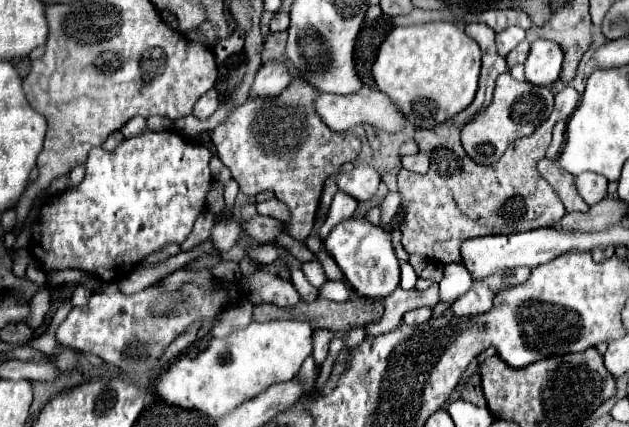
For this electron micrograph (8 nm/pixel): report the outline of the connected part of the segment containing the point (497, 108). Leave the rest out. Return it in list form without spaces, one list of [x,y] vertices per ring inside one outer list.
[[[503,73],[497,77],[491,105],[461,129],[463,149],[475,163],[491,165],[501,159],[511,141],[523,135],[531,135],[551,115],[551,109],[553,109],[553,93],[549,87],[521,83],[515,81],[509,73]]]

